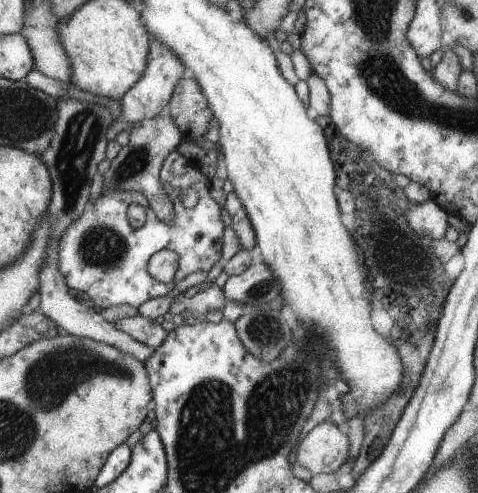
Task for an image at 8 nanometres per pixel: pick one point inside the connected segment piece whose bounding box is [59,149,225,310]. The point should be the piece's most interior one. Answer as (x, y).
(100, 255)

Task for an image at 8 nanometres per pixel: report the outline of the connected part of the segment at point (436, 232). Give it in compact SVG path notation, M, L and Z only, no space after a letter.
M432 198L403 213L410 228L421 237L430 237L433 240L445 238L449 227L449 213Z

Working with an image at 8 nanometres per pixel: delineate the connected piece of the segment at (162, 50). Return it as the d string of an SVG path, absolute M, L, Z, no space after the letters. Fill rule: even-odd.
M158 38L149 40L149 55L146 68L140 80L120 100L121 120L127 123L140 122L165 113L167 104L173 95L175 86L184 74L184 63Z

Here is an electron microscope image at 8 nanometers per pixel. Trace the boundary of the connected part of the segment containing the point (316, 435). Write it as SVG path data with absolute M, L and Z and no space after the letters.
M329 420L317 424L296 444L296 461L313 475L335 472L347 462L348 435Z

